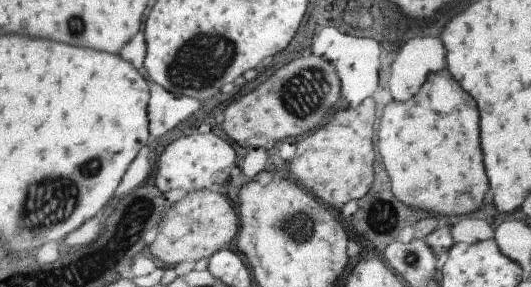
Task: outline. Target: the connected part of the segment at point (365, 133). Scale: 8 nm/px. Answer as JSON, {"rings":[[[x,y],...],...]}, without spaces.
{"rings":[[[370,97],[364,105],[358,109],[346,109],[334,115],[334,119],[324,127],[318,129],[314,135],[308,135],[304,141],[298,143],[298,153],[291,159],[288,169],[291,175],[306,189],[310,189],[316,197],[320,197],[324,203],[332,208],[340,208],[352,199],[362,199],[368,195],[372,183],[374,183],[374,161],[376,161],[376,145],[374,145],[374,123],[376,123],[376,101]]]}

